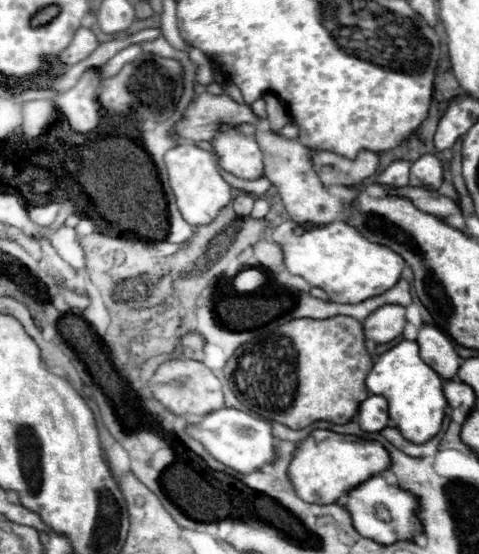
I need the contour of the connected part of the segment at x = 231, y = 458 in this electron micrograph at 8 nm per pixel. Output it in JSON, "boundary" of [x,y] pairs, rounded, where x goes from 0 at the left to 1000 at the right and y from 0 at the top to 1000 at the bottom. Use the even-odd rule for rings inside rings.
{"boundary":[[[461,736],[445,740],[445,747],[428,747],[415,762],[395,765],[390,783],[420,798],[424,809],[461,838],[503,856],[520,856],[528,848],[541,848],[549,838],[562,838],[574,823],[578,794],[570,791],[568,764],[532,744]]]}

